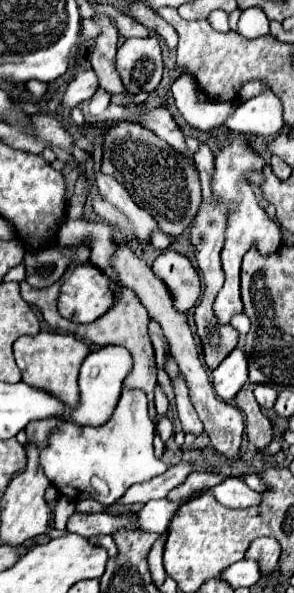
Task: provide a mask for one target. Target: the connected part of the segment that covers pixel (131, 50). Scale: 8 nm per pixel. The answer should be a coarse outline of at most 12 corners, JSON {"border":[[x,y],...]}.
{"border":[[128,38],[116,68],[130,94],[162,80],[156,38]]}

